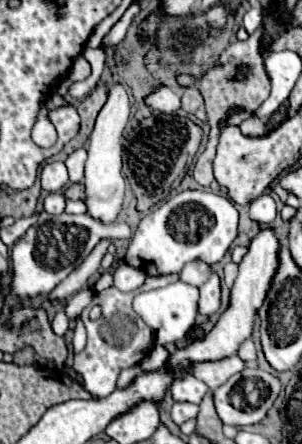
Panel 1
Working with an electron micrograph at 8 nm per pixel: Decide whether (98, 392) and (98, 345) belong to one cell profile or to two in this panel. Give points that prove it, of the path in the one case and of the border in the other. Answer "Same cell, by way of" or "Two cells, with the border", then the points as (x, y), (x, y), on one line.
Same cell, by way of (98, 376)

